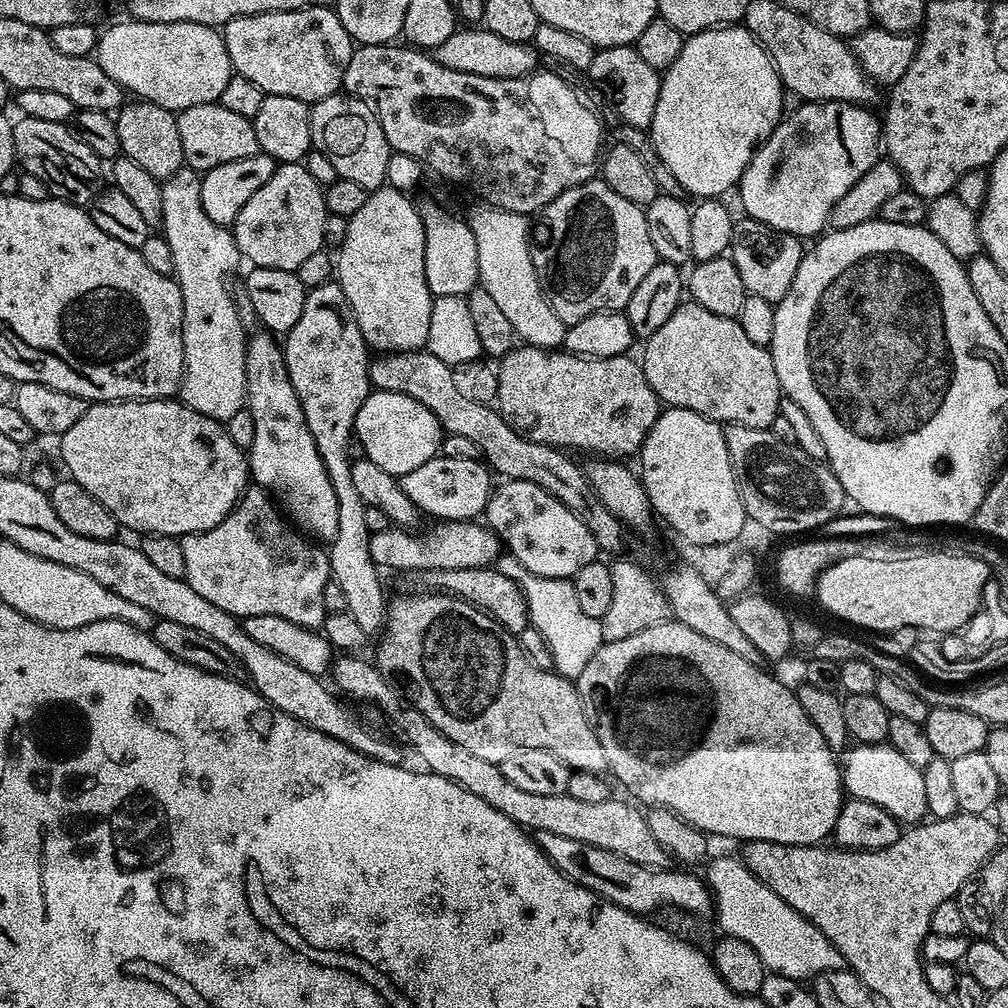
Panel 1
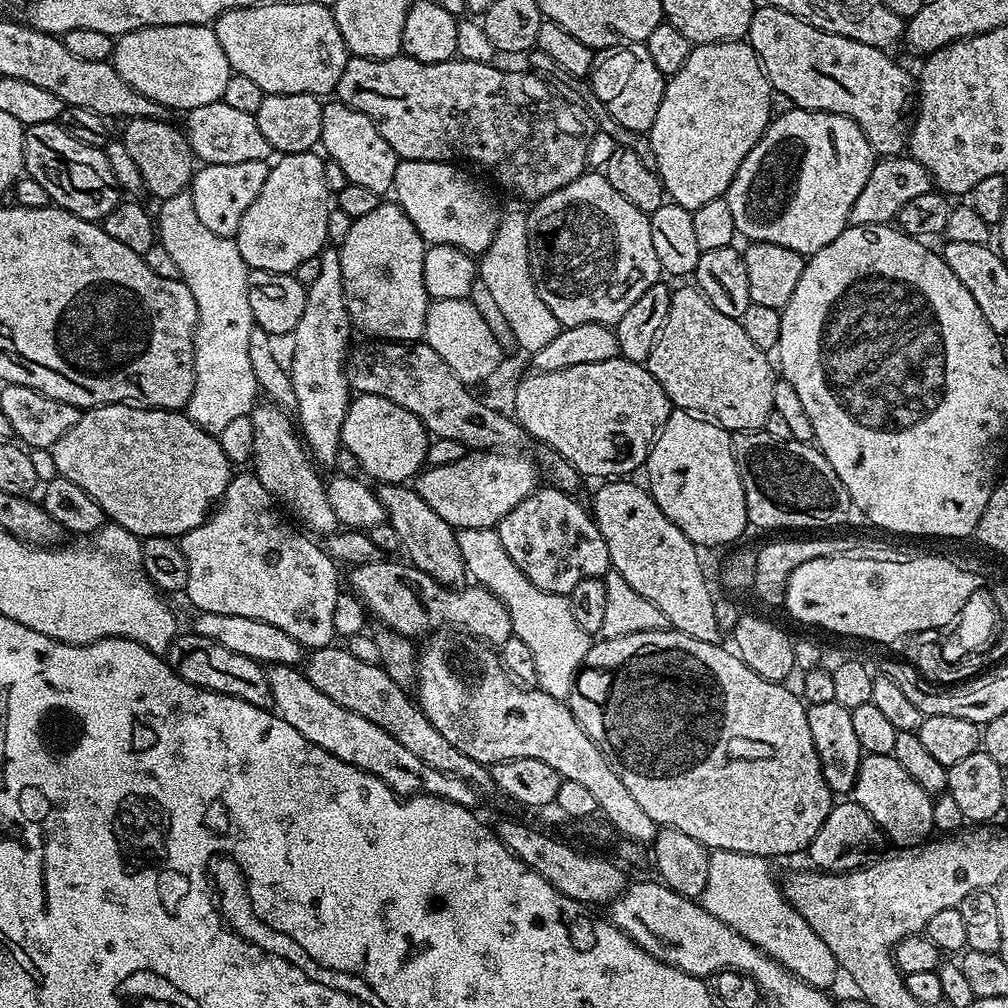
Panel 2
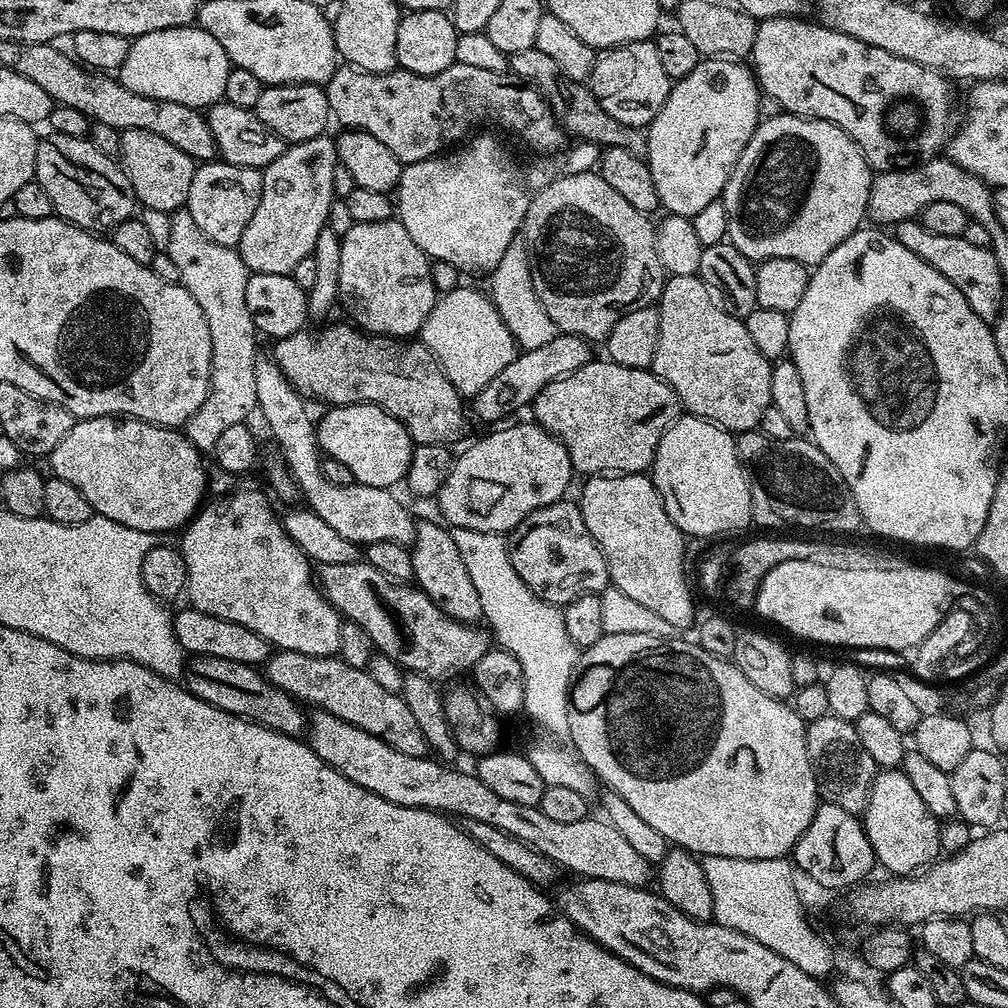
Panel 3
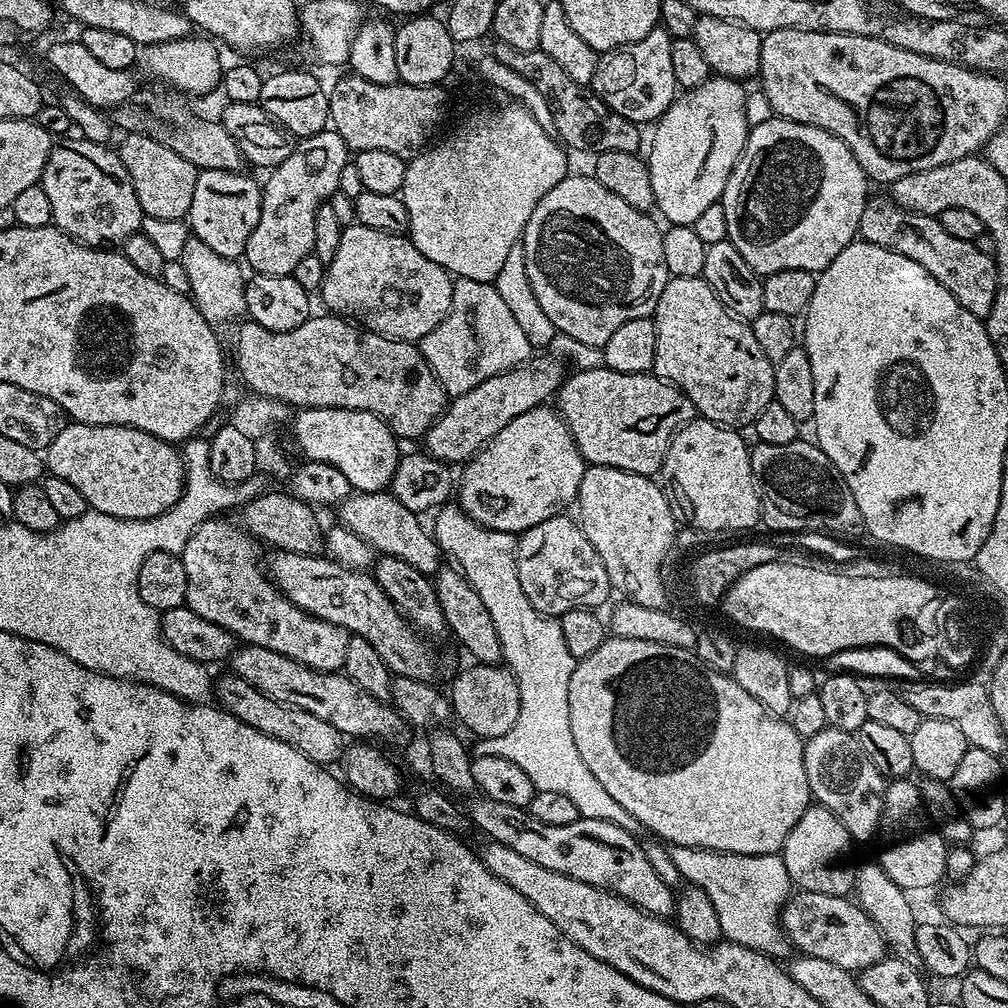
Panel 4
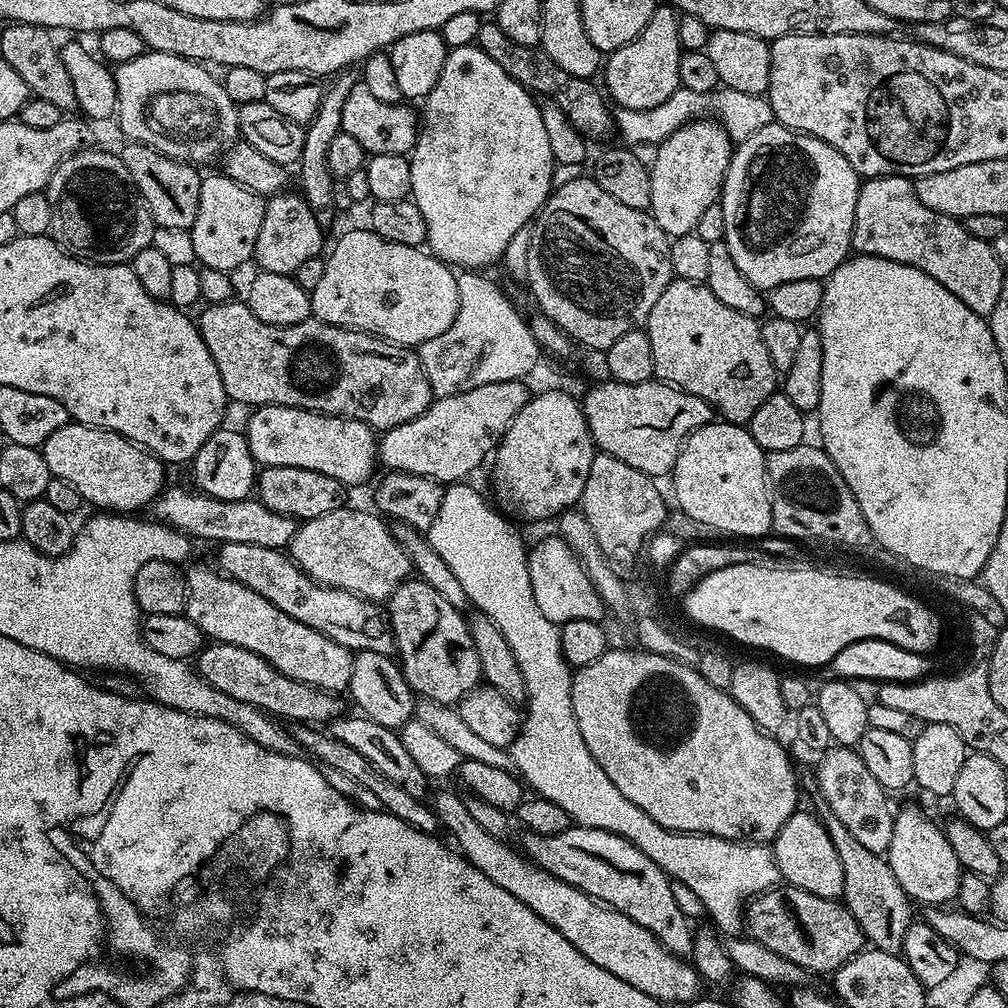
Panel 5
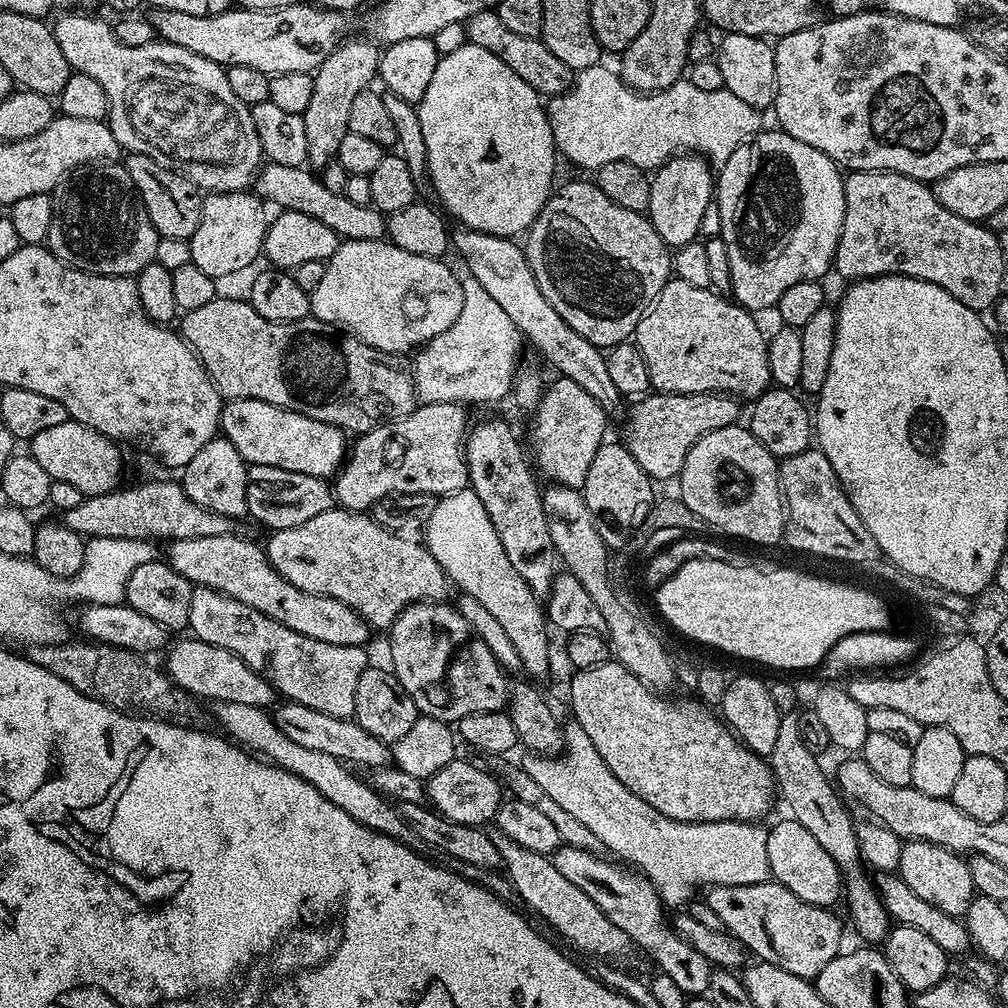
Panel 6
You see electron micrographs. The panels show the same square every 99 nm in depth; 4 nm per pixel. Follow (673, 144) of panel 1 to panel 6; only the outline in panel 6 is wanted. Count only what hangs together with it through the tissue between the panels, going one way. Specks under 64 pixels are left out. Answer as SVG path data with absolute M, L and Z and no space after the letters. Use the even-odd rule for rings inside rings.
M677 154L655 169L651 177L650 206L647 217L654 230L673 249L700 236L702 213L714 203L714 172L707 160L699 154Z

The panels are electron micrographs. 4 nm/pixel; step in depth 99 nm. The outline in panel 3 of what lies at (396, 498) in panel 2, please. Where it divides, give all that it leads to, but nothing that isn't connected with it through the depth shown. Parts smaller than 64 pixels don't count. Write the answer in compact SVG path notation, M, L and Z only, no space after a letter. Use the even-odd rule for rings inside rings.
M420 520L416 525L416 539L410 545L412 554L412 575L415 583L430 597L444 615L463 624L475 625L482 617L482 602L478 590L470 579L470 570L454 546L451 531L443 523Z

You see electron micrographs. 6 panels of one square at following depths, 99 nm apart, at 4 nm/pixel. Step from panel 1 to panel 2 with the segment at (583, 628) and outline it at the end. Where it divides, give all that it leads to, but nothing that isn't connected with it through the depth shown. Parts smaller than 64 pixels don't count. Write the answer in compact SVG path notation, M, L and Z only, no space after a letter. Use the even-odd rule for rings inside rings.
M458 528L458 550L462 550L464 571L473 576L475 583L481 588L488 588L508 607L512 635L517 636L532 651L532 661L536 671L536 681L541 692L554 698L567 701L576 685L576 674L583 664L586 654L592 649L594 640L578 622L574 622L574 614L567 596L550 594L546 590L538 590L518 566L514 566L514 558L506 554L506 546L502 546L502 538L495 528Z

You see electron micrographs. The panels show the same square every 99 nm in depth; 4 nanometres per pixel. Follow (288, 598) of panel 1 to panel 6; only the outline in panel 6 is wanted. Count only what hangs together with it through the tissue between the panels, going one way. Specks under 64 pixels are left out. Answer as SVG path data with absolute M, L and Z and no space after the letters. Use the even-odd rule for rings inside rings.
M193 587L190 598L190 618L188 628L195 639L210 642L210 646L222 646L222 650L230 650L250 666L285 701L302 706L310 706L310 710L322 710L322 714L330 714L334 718L355 717L354 693L358 690L358 678L370 667L368 648L364 646L334 646L330 642L318 642L314 638L306 638L306 634L298 634L298 630L290 630L290 626L282 626L274 618L266 618L254 606L246 606L246 602L238 602L218 590Z

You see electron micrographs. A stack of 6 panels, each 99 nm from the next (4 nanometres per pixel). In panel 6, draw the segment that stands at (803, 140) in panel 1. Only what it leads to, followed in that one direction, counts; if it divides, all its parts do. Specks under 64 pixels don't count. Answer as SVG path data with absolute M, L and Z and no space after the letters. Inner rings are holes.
M761 130L746 142L742 142L742 146L738 146L734 154L730 154L727 162L719 165L718 175L714 180L714 203L722 214L722 230L719 239L726 242L726 254L730 254L730 278L732 279L730 296L740 307L748 309L753 314L760 314L763 308L775 309L778 298L782 298L782 293L790 286L807 280L820 280L827 272L833 271L838 238L842 234L842 222L846 214L846 194L840 165L835 164L826 154L822 154L822 150L814 150L814 146L806 146L806 142L798 142L798 138L790 138L790 134L779 130L773 130L773 132Z

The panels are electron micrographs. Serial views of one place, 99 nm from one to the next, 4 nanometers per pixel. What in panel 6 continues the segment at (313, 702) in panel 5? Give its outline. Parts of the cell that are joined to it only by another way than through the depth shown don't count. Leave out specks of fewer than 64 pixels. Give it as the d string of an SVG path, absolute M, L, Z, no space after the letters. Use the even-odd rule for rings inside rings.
M173 639L166 649L168 657L165 658L164 664L162 663L162 668L173 684L201 701L205 700L204 702L243 702L245 706L258 706L263 709L277 703L276 689L270 686L270 682L266 682L266 678L262 678L262 674L250 670L250 666L246 666L246 662L238 658L238 654L222 650L222 646L210 646L210 642L187 639Z

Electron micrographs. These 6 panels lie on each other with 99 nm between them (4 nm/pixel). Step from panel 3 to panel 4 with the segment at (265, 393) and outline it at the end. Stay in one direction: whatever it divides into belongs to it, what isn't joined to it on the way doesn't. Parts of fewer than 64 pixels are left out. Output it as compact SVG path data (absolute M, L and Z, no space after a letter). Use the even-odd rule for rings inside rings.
M389 491L353 493L339 505L337 512L343 527L358 534L383 555L400 558L427 576L435 575L440 570L442 561L438 558L440 549L435 537L426 532L420 522L421 517L398 502Z

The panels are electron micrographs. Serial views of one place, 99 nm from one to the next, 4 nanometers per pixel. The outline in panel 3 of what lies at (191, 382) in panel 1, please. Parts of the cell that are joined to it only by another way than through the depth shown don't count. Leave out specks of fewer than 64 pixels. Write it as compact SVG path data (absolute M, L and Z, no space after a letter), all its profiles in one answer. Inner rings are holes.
M187 210L171 213L168 224L168 245L166 251L174 263L178 266L180 283L191 294L194 302L202 306L202 314L206 314L206 326L210 326L210 338L212 339L212 377L210 378L210 390L206 394L206 402L190 414L190 418L182 425L182 431L188 437L189 442L202 454L208 454L215 449L220 435L235 424L243 424L257 411L255 398L254 368L258 357L256 339L258 333L254 322L250 318L250 310L246 310L246 282L250 275L244 259L240 257L236 248L218 246L202 230L198 230L198 222L190 218Z

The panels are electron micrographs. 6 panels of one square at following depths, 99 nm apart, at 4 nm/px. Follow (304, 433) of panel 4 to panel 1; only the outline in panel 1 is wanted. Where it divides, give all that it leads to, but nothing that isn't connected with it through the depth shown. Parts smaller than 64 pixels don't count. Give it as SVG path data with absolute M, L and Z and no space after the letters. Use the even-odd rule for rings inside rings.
M379 390L369 392L366 402L362 402L354 433L354 437L362 442L367 460L397 478L410 474L410 470L423 466L438 455L445 435L438 418L434 418L434 414L430 414L422 402L406 398L406 394Z

